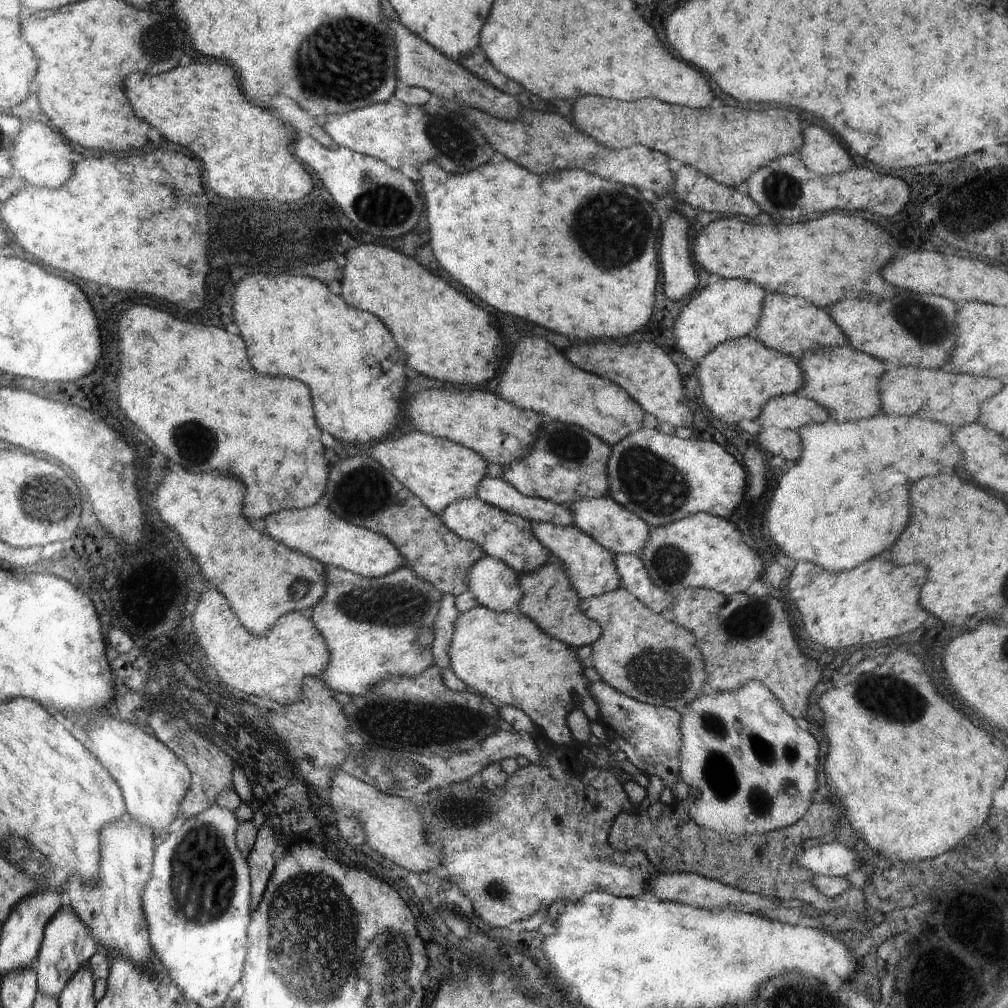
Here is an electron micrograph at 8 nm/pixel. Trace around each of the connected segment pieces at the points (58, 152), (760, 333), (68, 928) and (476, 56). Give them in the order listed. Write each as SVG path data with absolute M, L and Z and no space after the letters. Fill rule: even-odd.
M30 122L28 128L21 128L16 140L12 140L12 162L14 173L26 178L30 184L60 188L74 174L74 166L80 160L80 154L68 144L68 140L42 122Z
M782 294L764 296L762 318L758 322L754 335L764 346L788 354L796 361L799 361L802 354L808 350L826 349L828 346L850 347L844 334L838 332L838 326L832 322L832 318L824 310L820 310L800 298L784 298ZM814 346L818 346L818 348L814 348Z
M64 910L56 912L44 928L39 956L36 956L34 962L39 992L44 996L58 999L60 992L64 991L72 976L75 976L84 964L89 964L89 960L98 948L98 942L83 920L80 920L76 914L64 912Z
M474 50L472 54L462 56L459 63L472 72L472 74L481 78L484 83L488 82L488 84L496 87L500 92L504 92L504 94L518 96L518 94L525 92L522 84L502 76L502 73L492 66L492 62L487 59L482 50Z

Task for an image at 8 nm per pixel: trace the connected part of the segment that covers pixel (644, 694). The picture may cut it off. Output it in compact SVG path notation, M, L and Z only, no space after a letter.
M622 587L602 596L580 599L580 608L602 628L600 638L590 645L593 668L617 692L641 703L679 712L703 695L704 658L692 632L685 627L668 621L662 613L652 612Z

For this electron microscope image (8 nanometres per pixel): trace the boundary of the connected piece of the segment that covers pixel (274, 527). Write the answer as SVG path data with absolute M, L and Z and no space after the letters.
M312 506L304 510L278 510L264 518L262 532L276 542L322 562L326 567L338 567L366 578L380 578L406 567L404 556L384 535L350 524L324 506Z

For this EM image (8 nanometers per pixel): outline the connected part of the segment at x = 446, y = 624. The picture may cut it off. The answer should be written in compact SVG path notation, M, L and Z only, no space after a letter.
M444 593L440 610L438 610L434 624L432 624L434 642L432 642L430 652L432 652L434 665L441 670L450 668L448 648L450 648L450 642L452 642L452 636L454 636L456 618L460 613L454 606L454 601L455 595Z

